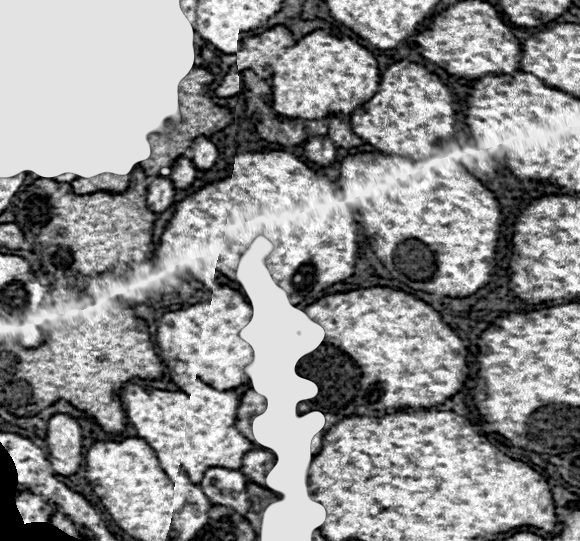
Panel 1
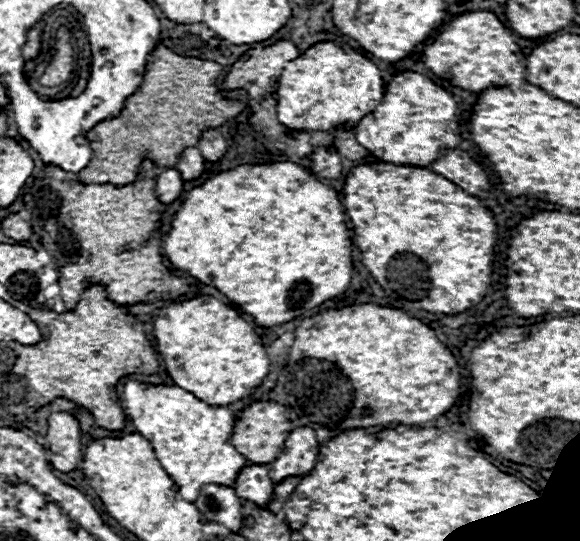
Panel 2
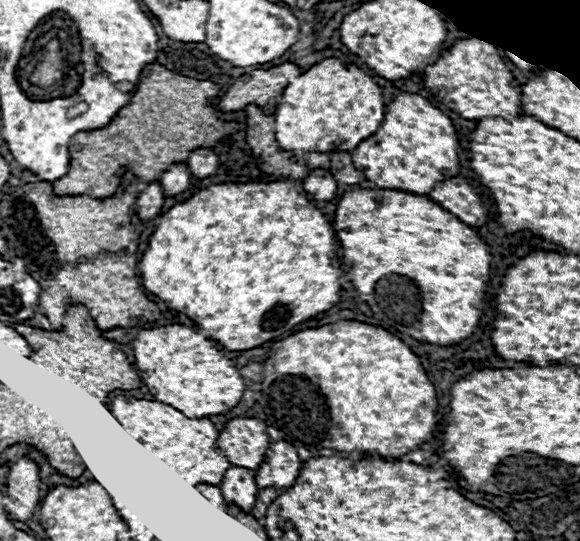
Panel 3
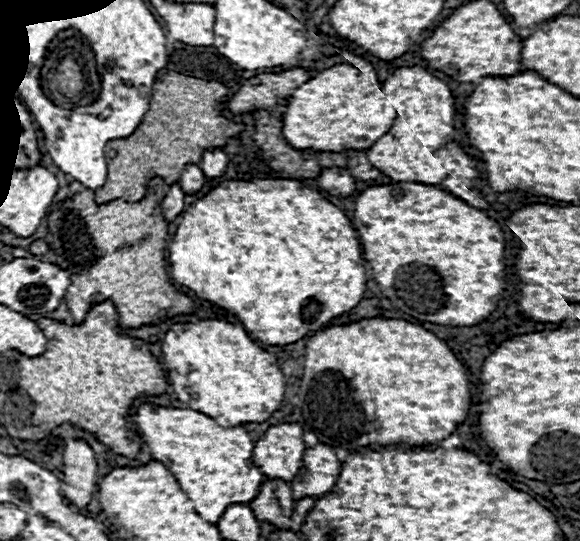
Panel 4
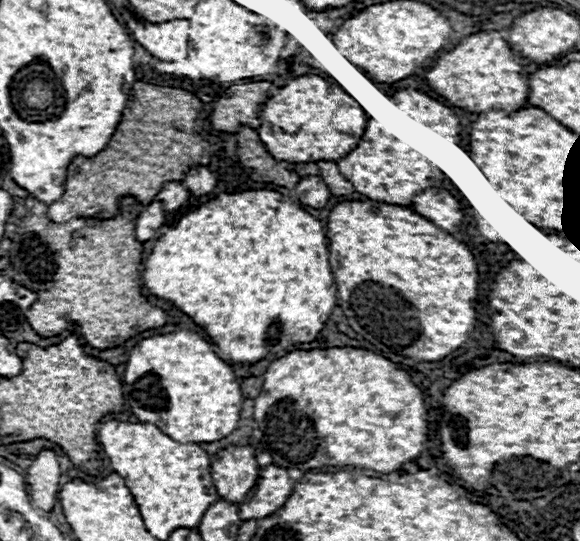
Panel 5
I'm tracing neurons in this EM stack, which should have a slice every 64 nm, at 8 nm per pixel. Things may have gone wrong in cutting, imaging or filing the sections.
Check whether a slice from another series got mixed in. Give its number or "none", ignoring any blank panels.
none

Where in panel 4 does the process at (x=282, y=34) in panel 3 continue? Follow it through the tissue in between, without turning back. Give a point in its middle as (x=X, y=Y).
(x=250, y=32)

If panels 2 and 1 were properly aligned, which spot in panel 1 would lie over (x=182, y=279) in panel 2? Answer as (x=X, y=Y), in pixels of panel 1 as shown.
(x=186, y=287)

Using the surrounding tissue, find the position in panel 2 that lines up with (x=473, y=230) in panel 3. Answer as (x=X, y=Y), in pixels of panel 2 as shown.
(x=477, y=200)

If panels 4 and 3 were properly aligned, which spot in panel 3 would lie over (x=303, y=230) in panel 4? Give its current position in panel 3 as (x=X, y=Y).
(x=285, y=237)

